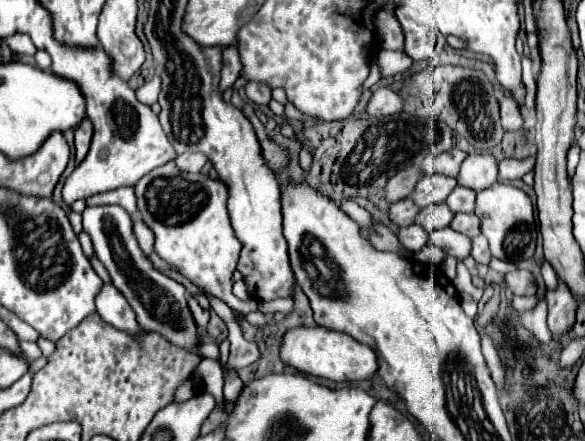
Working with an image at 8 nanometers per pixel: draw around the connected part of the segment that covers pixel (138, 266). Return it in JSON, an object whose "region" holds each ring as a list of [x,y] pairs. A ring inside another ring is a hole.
{"region":[[[100,205],[100,207],[86,207],[82,211],[82,219],[84,219],[84,231],[92,239],[96,257],[110,273],[114,287],[126,297],[126,301],[134,309],[140,329],[154,331],[172,345],[196,353],[202,343],[202,337],[188,307],[186,289],[184,285],[176,283],[174,279],[154,269],[148,257],[140,251],[140,245],[132,233],[130,215],[120,205]]]}

